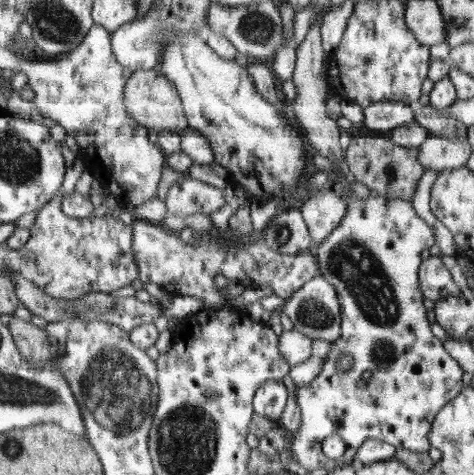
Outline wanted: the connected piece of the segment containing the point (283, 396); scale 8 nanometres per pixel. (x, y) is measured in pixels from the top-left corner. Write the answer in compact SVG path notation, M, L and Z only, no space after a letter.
M267 381L259 387L254 398L254 410L272 420L279 419L287 406L289 389L281 381Z

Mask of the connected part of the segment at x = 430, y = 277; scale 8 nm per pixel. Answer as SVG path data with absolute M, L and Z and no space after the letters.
M429 257L418 268L420 289L427 300L437 301L456 291L449 270L443 265L441 257Z

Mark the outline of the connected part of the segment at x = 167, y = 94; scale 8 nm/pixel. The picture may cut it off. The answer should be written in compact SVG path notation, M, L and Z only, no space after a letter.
M158 68L135 71L127 81L125 95L127 112L143 126L153 128L158 132L171 130L177 133L186 131L190 127L182 96L176 84Z

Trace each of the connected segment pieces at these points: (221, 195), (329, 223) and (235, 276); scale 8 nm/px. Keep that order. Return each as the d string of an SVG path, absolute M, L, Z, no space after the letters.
M193 178L175 182L166 195L168 212L177 216L209 215L225 206L225 190Z
M332 189L314 193L298 205L315 245L320 245L335 232L350 210L349 199Z
M132 219L132 228L135 230L135 265L139 266L141 280L139 284L153 283L163 288L166 293L174 296L193 296L193 298L201 298L205 302L205 308L221 308L224 306L225 298L221 295L221 290L215 286L215 276L222 275L229 280L241 280L246 286L258 287L263 284L273 286L273 292L277 297L283 300L291 299L300 288L317 278L322 276L322 269L319 267L319 258L314 249L299 255L287 255L286 253L276 252L271 249L261 238L251 236L249 238L249 246L240 244L240 240L234 240L237 244L229 244L219 237L211 240L211 236L203 234L203 236L194 236L187 244L178 236L178 232L164 229L152 221L146 219Z

